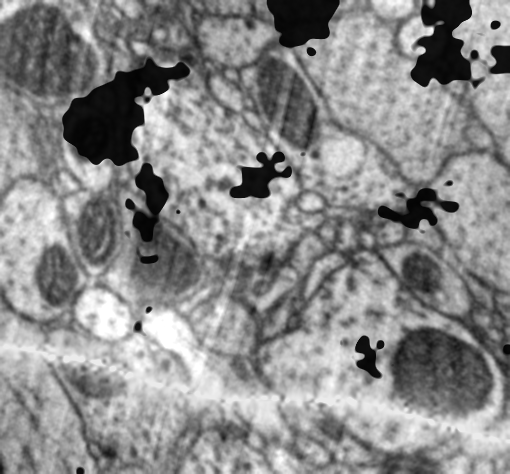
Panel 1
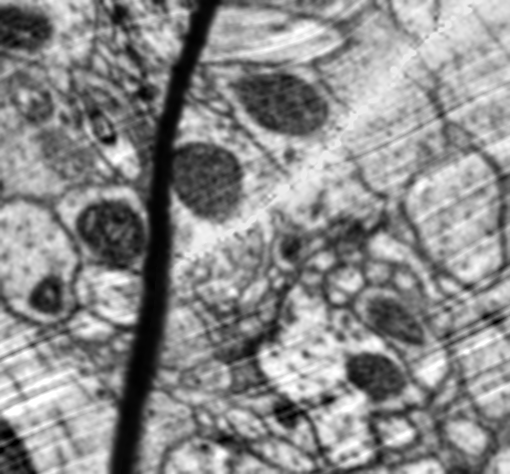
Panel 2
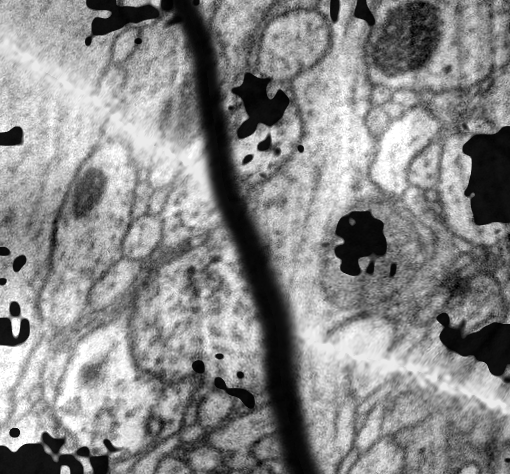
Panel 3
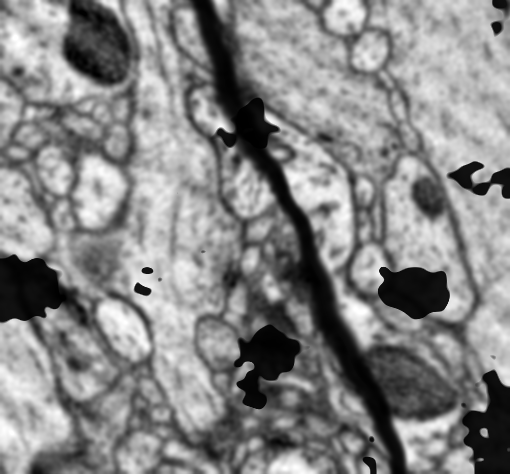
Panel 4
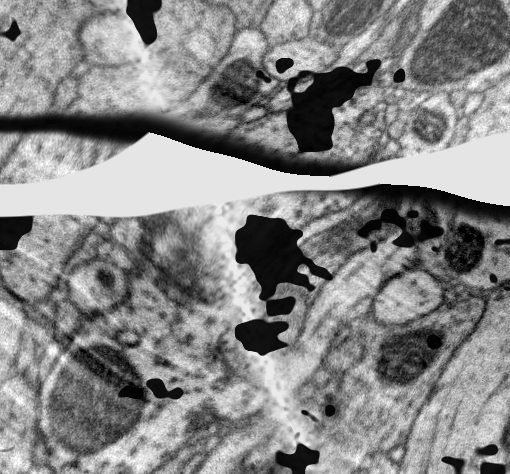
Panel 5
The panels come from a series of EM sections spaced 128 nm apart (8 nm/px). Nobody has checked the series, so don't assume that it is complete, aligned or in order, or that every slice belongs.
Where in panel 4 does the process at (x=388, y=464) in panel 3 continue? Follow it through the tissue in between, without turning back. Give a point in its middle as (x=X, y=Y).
(x=139, y=451)

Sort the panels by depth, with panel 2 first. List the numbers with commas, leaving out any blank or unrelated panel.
2, 1, 5, 4, 3

